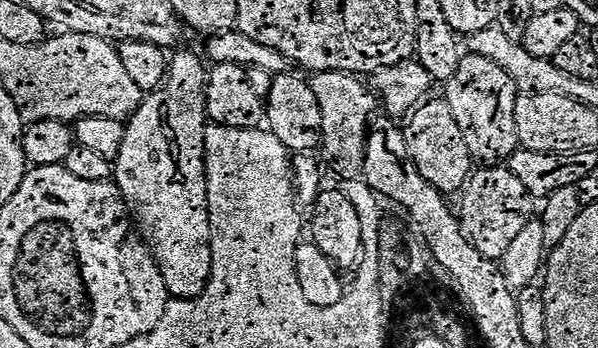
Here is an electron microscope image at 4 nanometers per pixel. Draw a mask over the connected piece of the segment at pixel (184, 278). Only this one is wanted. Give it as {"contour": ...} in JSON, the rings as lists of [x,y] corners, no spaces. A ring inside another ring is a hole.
{"contour":[[[194,54],[173,55],[168,66],[166,81],[157,90],[147,93],[146,98],[137,103],[136,109],[125,123],[124,144],[120,144],[120,156],[112,163],[112,181],[118,187],[123,198],[126,200],[126,208],[132,219],[143,243],[148,247],[149,253],[158,264],[159,270],[164,276],[166,291],[170,293],[171,299],[198,298],[210,285],[210,269],[212,268],[212,248],[210,247],[210,205],[208,204],[208,192],[206,191],[206,131],[208,119],[206,117],[206,80],[208,77],[208,66],[201,57]]]}

